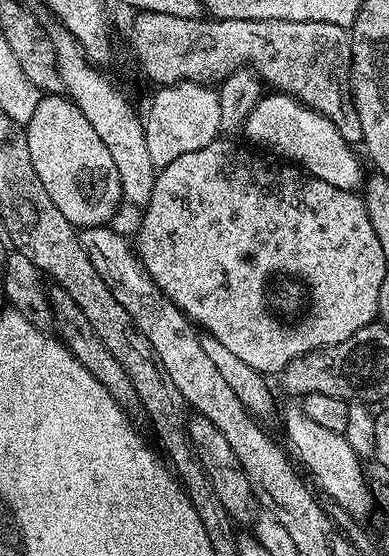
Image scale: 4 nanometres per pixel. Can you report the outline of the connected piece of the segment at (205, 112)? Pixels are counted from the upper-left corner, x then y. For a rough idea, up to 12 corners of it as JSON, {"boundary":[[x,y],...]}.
{"boundary":[[200,80],[160,86],[143,115],[157,168],[221,133]]}

